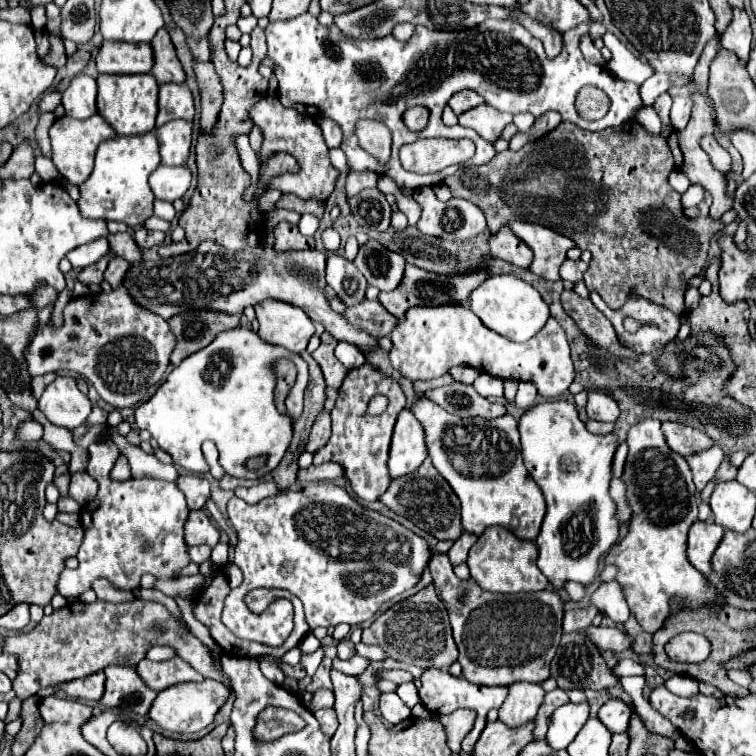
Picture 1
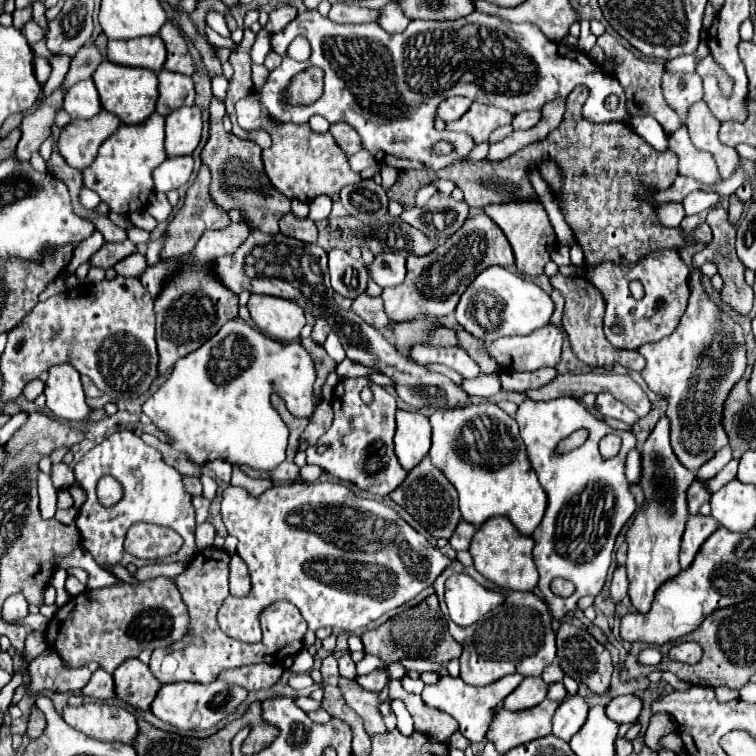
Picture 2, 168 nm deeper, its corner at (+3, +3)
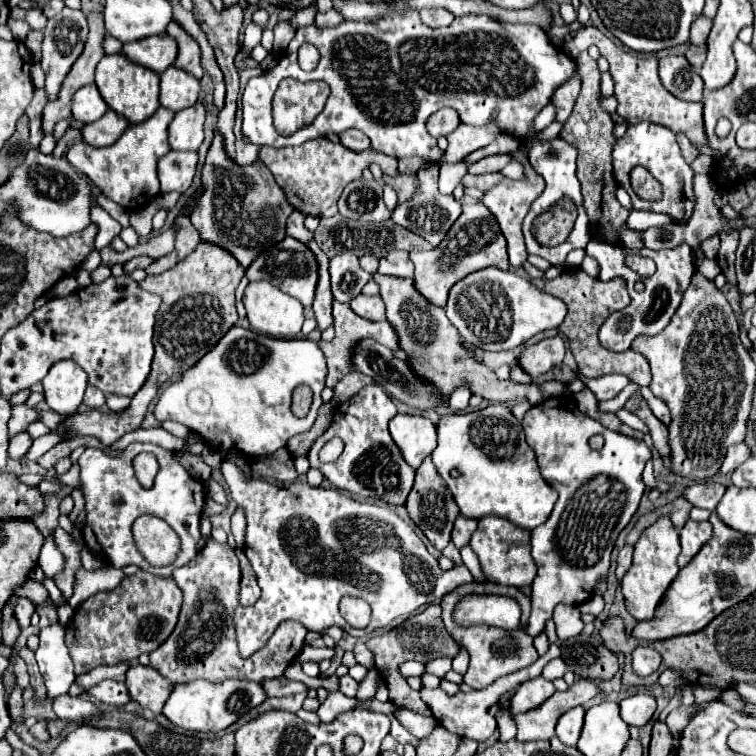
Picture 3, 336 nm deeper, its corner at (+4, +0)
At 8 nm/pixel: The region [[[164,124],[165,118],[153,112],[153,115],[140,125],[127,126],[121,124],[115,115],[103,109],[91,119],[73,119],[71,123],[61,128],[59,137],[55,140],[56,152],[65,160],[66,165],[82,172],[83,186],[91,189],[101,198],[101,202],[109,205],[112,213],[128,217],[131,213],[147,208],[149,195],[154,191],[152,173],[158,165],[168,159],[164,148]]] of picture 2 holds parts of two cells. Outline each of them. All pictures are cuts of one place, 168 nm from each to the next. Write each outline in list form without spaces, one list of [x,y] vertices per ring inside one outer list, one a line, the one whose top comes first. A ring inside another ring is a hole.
[[[105,109],[91,119],[73,119],[59,130],[56,152],[73,170],[85,172],[97,157],[101,143],[120,125],[120,119]]]
[[[153,112],[148,120],[140,125],[122,124],[98,149],[93,163],[82,172],[83,186],[91,189],[110,207],[112,213],[129,216],[147,208],[149,195],[154,191],[153,171],[168,159],[164,148],[165,118]]]

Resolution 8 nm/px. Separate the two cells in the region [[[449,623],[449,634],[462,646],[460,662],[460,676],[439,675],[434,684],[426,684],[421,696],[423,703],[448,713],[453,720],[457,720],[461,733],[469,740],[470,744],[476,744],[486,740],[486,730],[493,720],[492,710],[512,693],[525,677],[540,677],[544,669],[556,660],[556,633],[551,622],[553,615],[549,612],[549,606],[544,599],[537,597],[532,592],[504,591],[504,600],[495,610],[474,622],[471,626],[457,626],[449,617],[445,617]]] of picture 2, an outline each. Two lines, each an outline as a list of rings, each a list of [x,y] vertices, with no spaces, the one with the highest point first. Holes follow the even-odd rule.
[[[504,591],[504,600],[495,610],[474,622],[471,626],[457,626],[449,617],[445,617],[449,623],[449,634],[462,646],[460,662],[460,676],[465,683],[474,686],[493,684],[509,674],[518,674],[525,677],[540,677],[544,669],[556,660],[556,633],[551,622],[553,615],[549,612],[549,606],[544,599],[537,597],[532,592]]]
[[[509,674],[493,684],[484,686],[474,686],[465,683],[461,676],[453,677],[451,675],[439,675],[434,684],[426,684],[421,696],[423,703],[448,713],[453,720],[457,720],[458,728],[461,733],[469,740],[470,744],[476,744],[486,740],[486,730],[489,728],[490,721],[493,720],[492,710],[505,700],[505,697],[512,693],[521,683],[523,676],[518,674]]]

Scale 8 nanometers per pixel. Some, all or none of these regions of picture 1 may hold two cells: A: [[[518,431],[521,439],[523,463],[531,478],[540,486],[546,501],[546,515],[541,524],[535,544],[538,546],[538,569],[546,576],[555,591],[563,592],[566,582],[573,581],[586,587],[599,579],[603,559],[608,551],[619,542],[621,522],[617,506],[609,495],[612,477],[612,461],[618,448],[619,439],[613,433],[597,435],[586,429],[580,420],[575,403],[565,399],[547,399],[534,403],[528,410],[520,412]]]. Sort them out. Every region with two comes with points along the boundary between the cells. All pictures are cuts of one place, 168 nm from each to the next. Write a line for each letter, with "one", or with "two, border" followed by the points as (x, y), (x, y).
A: one

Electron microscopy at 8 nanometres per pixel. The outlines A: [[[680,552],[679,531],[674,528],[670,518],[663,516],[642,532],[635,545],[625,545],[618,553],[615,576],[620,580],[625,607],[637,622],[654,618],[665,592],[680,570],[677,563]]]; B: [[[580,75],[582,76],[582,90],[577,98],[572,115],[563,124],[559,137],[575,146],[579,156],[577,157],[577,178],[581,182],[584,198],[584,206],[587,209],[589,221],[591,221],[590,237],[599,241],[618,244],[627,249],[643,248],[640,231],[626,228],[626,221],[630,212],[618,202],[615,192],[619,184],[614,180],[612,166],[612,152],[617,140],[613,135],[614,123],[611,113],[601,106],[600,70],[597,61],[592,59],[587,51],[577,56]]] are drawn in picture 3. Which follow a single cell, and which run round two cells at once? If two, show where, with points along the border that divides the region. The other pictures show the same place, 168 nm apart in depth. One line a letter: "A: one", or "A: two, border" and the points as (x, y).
A: two, border (634, 545), (631, 563), (620, 580)
B: one

